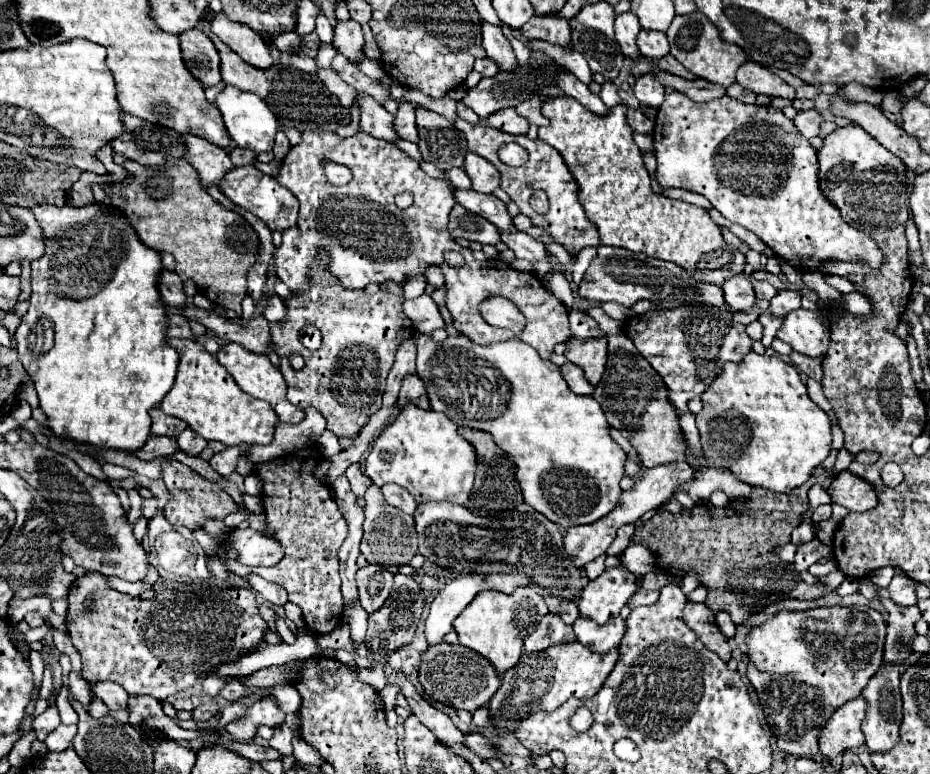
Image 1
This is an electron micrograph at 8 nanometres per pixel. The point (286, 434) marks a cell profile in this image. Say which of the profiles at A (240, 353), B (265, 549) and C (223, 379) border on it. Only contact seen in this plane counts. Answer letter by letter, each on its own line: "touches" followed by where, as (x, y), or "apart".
A: touches (294, 423)
B: apart
C: touches (263, 444)

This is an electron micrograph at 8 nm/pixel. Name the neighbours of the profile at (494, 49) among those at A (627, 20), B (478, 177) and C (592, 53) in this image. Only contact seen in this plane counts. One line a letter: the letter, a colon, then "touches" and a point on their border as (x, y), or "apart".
A: apart
B: apart
C: apart

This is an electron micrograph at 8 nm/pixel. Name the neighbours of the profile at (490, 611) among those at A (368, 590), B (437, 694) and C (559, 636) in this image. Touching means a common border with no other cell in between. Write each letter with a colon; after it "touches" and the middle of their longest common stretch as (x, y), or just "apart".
A: apart
B: touches (483, 657)
C: touches (532, 631)

